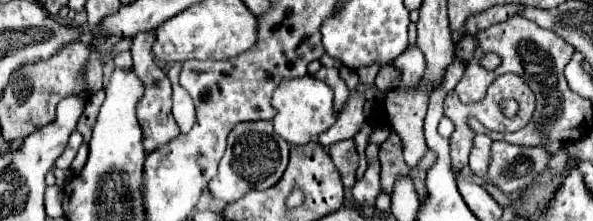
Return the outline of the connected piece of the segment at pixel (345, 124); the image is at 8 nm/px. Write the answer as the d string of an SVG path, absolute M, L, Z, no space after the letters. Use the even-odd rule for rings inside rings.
M352 90L350 98L348 98L348 106L344 106L344 112L340 114L340 120L332 128L322 132L318 136L318 142L324 148L328 148L334 142L340 142L340 140L346 140L346 138L354 138L354 134L360 130L362 122L366 120L366 116L362 112L362 106L364 106L364 98L358 96L356 90Z

